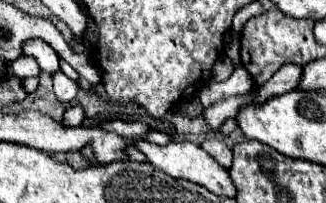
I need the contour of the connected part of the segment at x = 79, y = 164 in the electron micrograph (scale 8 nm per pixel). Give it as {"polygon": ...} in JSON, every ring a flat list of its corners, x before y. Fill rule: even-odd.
{"polygon":[[50,153,50,157,56,157,56,161,72,165,72,169,86,169,88,161,80,153]]}

